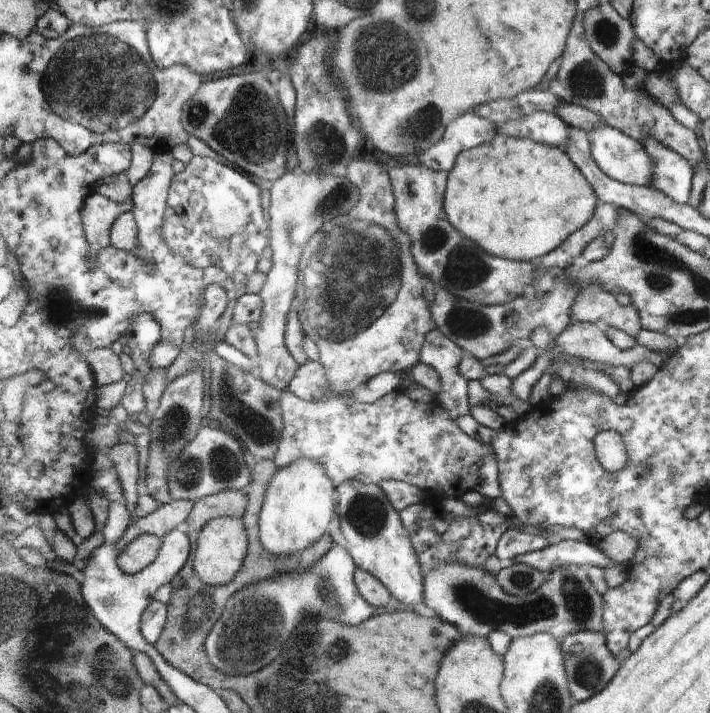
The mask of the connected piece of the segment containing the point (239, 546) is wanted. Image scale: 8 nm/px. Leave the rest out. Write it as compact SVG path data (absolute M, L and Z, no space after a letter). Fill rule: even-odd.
M218 517L202 527L194 545L191 557L196 576L207 585L222 586L230 582L240 570L247 553L249 540L241 518Z

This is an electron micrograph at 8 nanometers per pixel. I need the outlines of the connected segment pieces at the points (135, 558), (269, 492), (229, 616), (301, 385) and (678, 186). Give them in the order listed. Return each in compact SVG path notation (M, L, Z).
M141 534L127 544L117 556L117 565L126 574L144 570L157 556L161 538L153 534Z
M299 458L270 479L259 512L259 539L270 554L286 556L304 550L324 533L335 515L335 486L321 462Z
M334 544L326 554L322 555L322 558L312 563L312 566L304 572L276 573L273 577L256 581L232 593L220 618L203 641L209 661L224 674L250 675L276 658L274 650L276 648L282 650L286 640L294 634L296 626L305 619L326 619L327 621L340 622L340 624L352 624L352 626L362 624L377 610L369 602L366 602L357 591L354 580L356 567L349 552L343 546Z
M307 360L299 365L287 389L305 401L319 401L332 394L332 388L327 384L325 370L318 361Z
M646 137L643 147L656 165L655 178L649 186L661 190L677 203L686 203L693 175L688 160L655 138Z

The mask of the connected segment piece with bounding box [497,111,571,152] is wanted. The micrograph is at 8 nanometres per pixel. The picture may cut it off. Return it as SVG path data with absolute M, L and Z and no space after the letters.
M536 111L528 116L506 121L497 126L497 132L506 137L523 139L524 137L534 142L549 146L565 148L569 145L571 127L557 114Z

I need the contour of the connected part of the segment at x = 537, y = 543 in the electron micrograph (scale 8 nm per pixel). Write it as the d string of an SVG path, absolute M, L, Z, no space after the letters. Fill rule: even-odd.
M508 528L498 541L496 555L505 563L516 556L541 551L548 545L548 541L542 535L526 533L520 528Z

